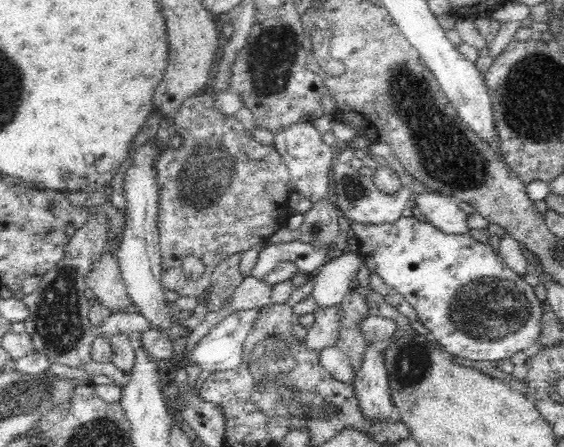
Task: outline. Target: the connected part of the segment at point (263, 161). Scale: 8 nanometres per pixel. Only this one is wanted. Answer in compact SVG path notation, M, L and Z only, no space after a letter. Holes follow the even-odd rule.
M208 93L188 96L172 115L175 133L182 136L182 145L175 149L169 146L160 155L160 183L158 227L161 249L161 286L176 291L180 296L198 298L211 285L215 267L230 254L246 251L286 226L291 214L293 199L288 196L289 169L270 143L262 145L246 135L236 116L226 116L216 110L214 96ZM187 255L198 256L204 262L200 279L188 279L182 273L182 260Z

